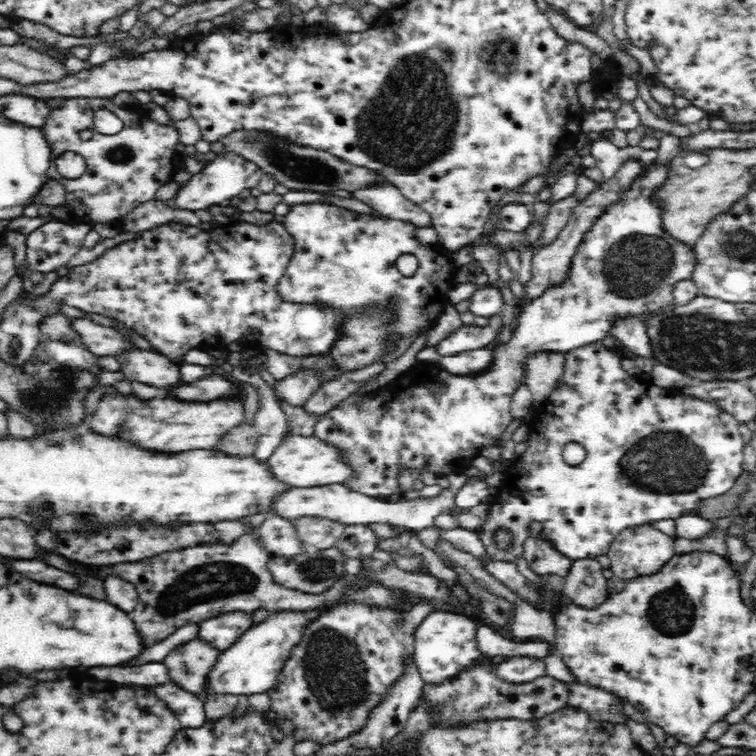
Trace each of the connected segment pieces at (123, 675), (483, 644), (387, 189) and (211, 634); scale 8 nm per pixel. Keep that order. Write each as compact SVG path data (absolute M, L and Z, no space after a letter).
M149 662L140 666L109 666L87 668L88 674L96 679L103 679L121 684L138 684L139 686L156 686L171 682L163 662Z
M493 626L476 627L476 646L478 652L486 656L514 656L530 655L544 658L547 653L547 644L542 641L508 640L501 636Z
M386 180L358 187L351 194L354 199L387 218L415 222L419 228L432 227L430 216L420 206L405 198L396 185Z
M230 612L197 623L196 639L202 639L222 651L252 626L251 614Z

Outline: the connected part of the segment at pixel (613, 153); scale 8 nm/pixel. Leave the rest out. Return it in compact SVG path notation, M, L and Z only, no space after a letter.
M594 134L589 141L586 150L595 158L595 165L602 169L604 180L615 175L619 168L628 160L639 160L643 164L651 163L656 156L657 150L646 150L641 146L624 146L618 148L608 136L598 136Z

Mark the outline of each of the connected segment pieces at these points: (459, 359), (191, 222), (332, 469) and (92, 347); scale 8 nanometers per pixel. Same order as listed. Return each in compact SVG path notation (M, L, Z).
M484 347L441 356L438 365L450 373L465 375L466 373L475 373L485 369L490 359L491 350Z
M150 200L132 208L122 219L124 232L141 233L169 223L179 223L192 227L201 224L194 211L174 209L169 202Z
M284 436L274 452L265 460L267 470L286 487L310 488L326 484L343 484L353 473L341 460L333 446L314 436Z
M88 317L69 318L69 323L80 335L84 347L96 356L115 356L120 351L136 348L117 329L96 324Z

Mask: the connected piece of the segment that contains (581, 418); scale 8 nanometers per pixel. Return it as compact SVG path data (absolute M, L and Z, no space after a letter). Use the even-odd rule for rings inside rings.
M592 342L592 344L582 345L576 350L565 353L566 360L564 366L564 376L558 380L556 388L552 394L545 399L536 409L532 421L527 424L528 432L526 442L528 446L512 462L506 464L503 474L503 484L497 497L489 500L489 507L485 517L481 520L481 525L477 528L478 538L482 540L487 555L490 560L496 562L516 562L524 554L524 542L532 538L533 523L541 524L541 535L539 538L547 540L559 554L571 558L573 561L578 559L595 559L597 556L606 555L610 543L614 537L623 528L634 527L644 523L650 523L652 520L673 519L676 520L686 514L695 514L696 508L700 506L702 500L717 497L726 493L734 487L736 480L743 472L743 449L745 446L738 422L732 413L726 412L720 405L713 401L702 400L688 395L682 395L680 392L674 392L670 388L661 388L649 382L638 381L637 376L630 376L624 368L620 368L620 356L614 352L606 350L602 342ZM568 442L577 442L586 450L586 457L583 462L576 466L571 466L564 462L562 451ZM498 527L508 527L514 533L514 542L510 550L500 550L495 547L492 535Z

